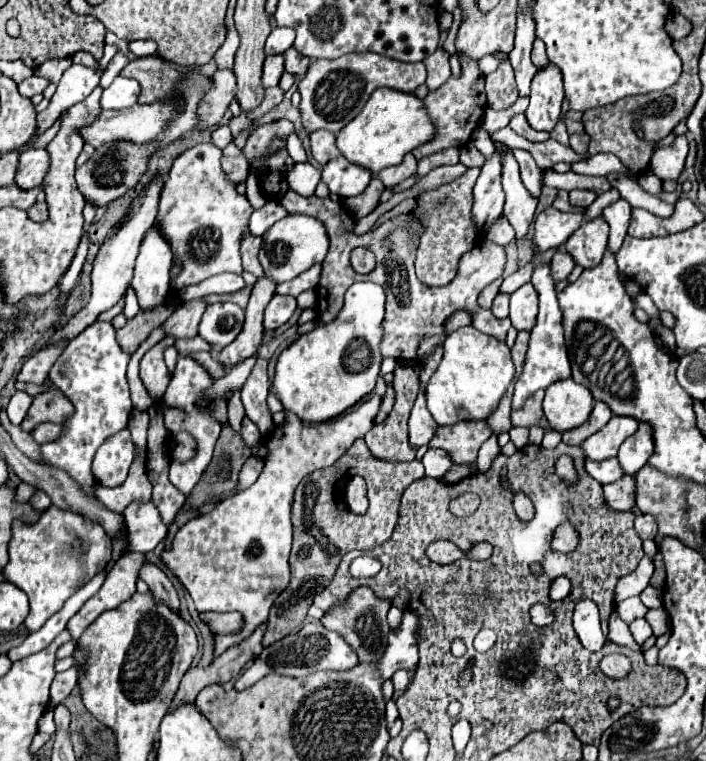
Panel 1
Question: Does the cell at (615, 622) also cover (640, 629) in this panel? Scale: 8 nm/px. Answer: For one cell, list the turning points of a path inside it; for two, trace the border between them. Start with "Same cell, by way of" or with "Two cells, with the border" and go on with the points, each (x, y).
Two cells, with the border (629, 624), (630, 631), (632, 632), (632, 635), (634, 636), (636, 643), (638, 645), (641, 645)

